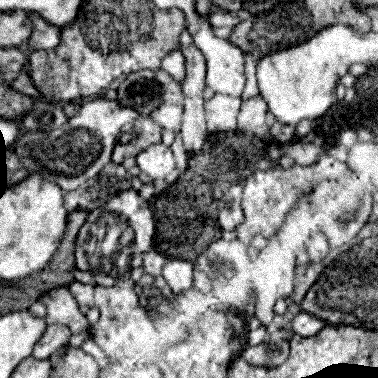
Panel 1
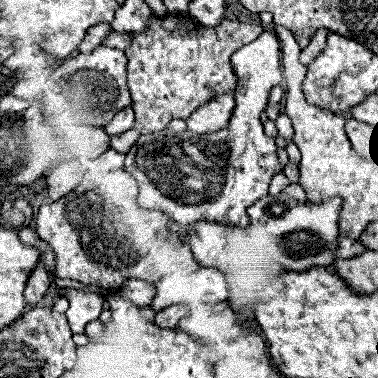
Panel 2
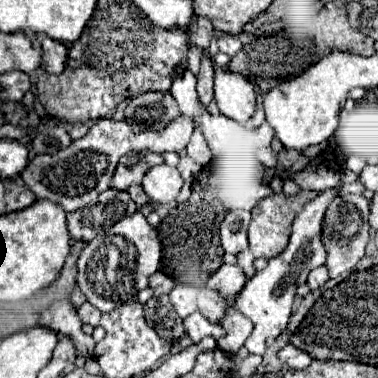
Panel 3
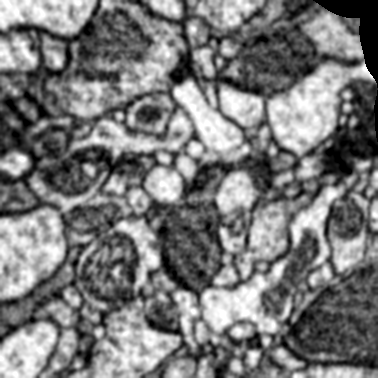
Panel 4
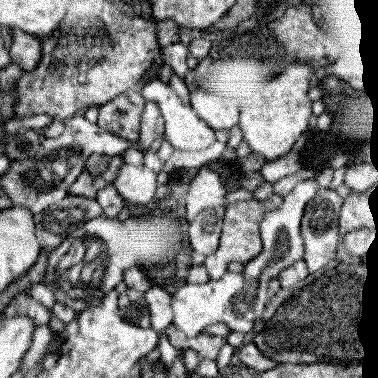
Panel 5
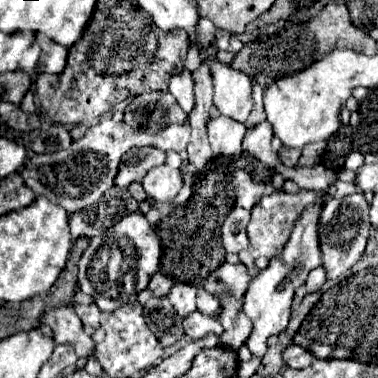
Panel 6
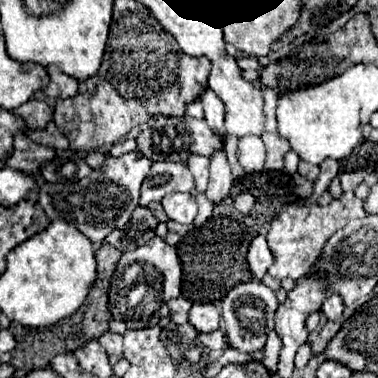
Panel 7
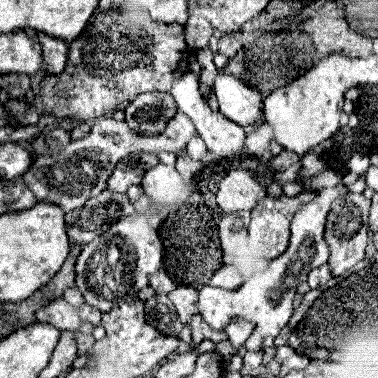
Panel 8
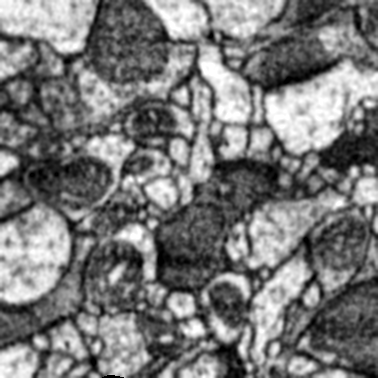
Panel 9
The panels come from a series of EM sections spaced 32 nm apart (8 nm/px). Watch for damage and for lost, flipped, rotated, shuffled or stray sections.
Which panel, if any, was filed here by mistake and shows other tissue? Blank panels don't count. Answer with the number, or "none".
2

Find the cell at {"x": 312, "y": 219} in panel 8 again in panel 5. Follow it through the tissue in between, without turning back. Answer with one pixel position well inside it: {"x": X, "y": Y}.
{"x": 238, "y": 300}

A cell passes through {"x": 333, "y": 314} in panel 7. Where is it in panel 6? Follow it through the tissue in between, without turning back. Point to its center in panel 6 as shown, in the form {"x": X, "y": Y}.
{"x": 317, "y": 278}

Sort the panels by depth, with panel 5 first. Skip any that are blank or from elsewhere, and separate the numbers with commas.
5, 4, 8, 3, 6, 1, 9, 7

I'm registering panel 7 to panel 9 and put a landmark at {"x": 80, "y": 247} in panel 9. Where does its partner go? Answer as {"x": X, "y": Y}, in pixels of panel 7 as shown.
{"x": 101, "y": 266}

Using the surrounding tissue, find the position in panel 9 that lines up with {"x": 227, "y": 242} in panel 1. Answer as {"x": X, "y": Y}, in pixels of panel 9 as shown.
{"x": 231, "y": 274}

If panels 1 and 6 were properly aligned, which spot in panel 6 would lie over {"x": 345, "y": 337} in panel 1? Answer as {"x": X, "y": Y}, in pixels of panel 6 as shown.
{"x": 339, "y": 369}

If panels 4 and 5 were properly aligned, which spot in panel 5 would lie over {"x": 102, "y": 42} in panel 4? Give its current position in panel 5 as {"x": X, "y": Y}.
{"x": 74, "y": 41}

